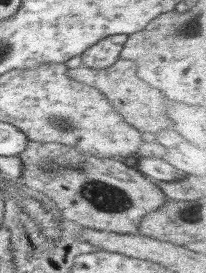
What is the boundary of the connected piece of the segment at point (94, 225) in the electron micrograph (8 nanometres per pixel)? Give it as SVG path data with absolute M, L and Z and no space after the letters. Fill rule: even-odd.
M28 141L28 147L18 157L22 165L22 173L18 180L48 196L62 210L64 218L78 222L85 228L112 233L142 233L143 217L155 213L162 205L166 205L167 197L162 188L140 170L133 168L132 164L124 164L122 159L96 157L82 153L78 147L62 143L36 143L36 141Z

